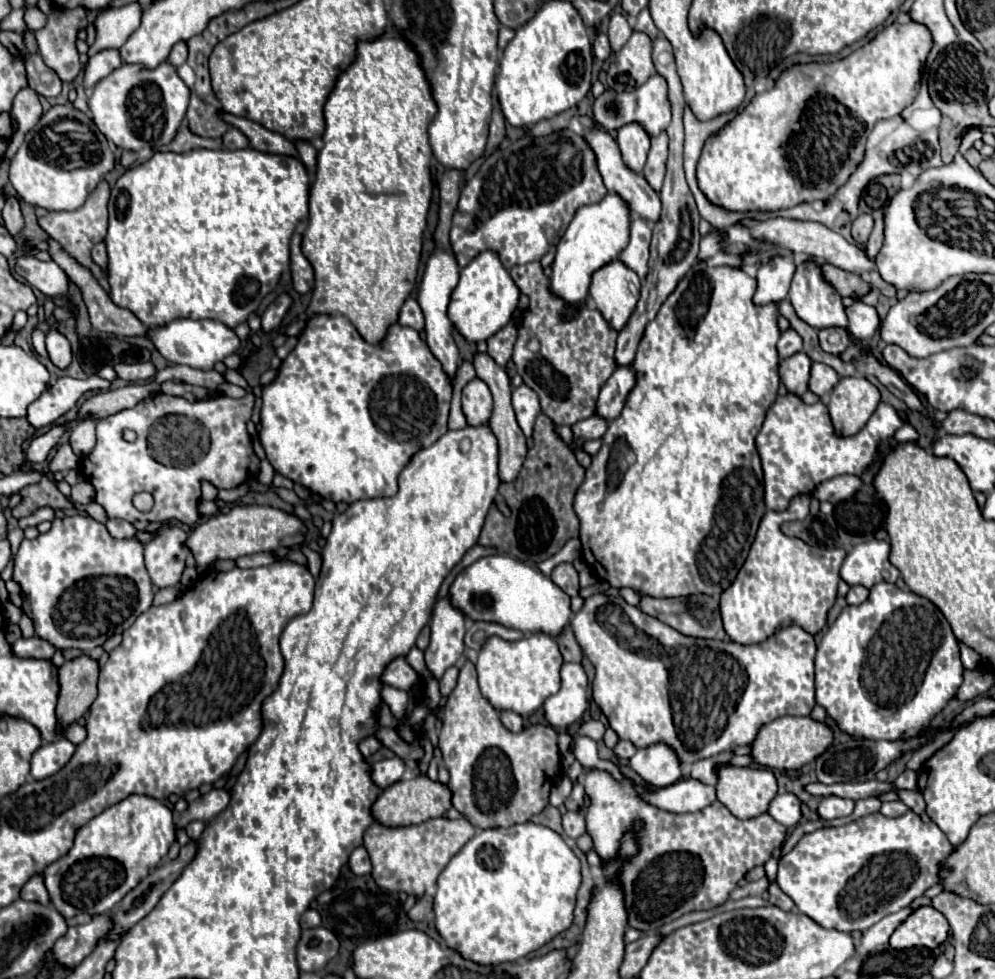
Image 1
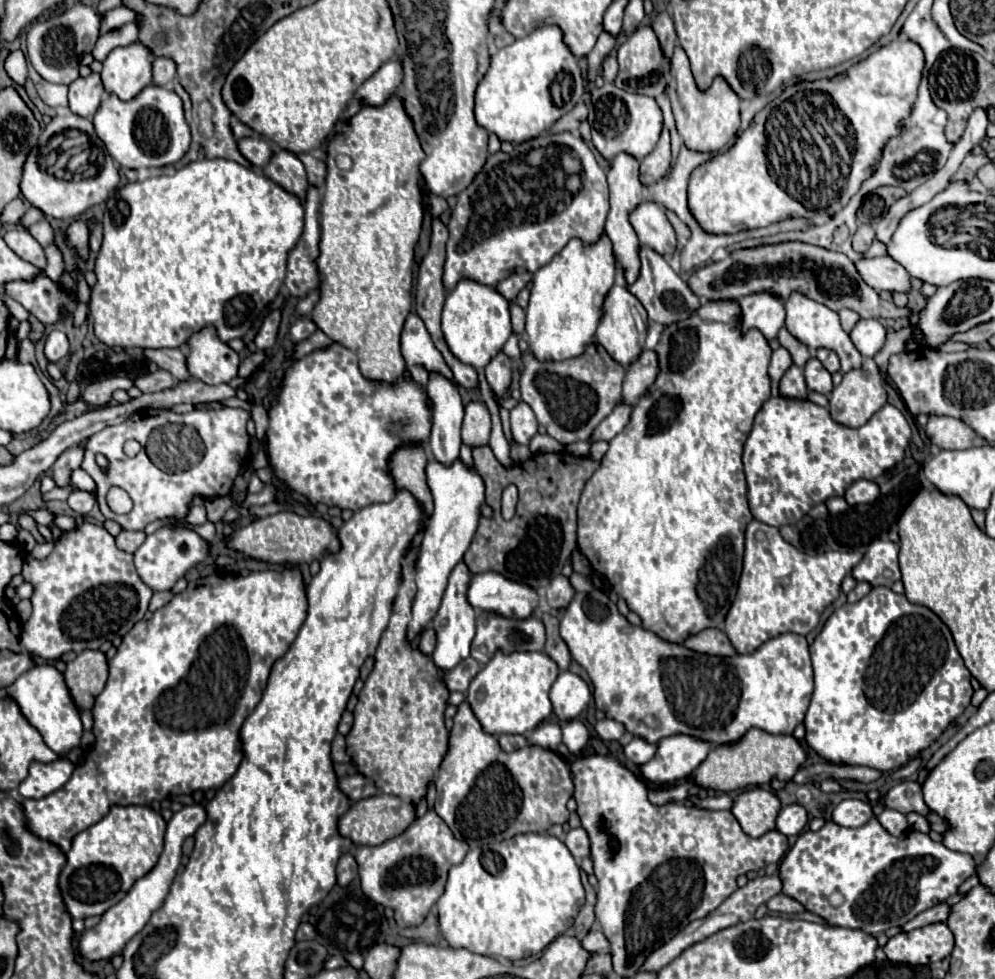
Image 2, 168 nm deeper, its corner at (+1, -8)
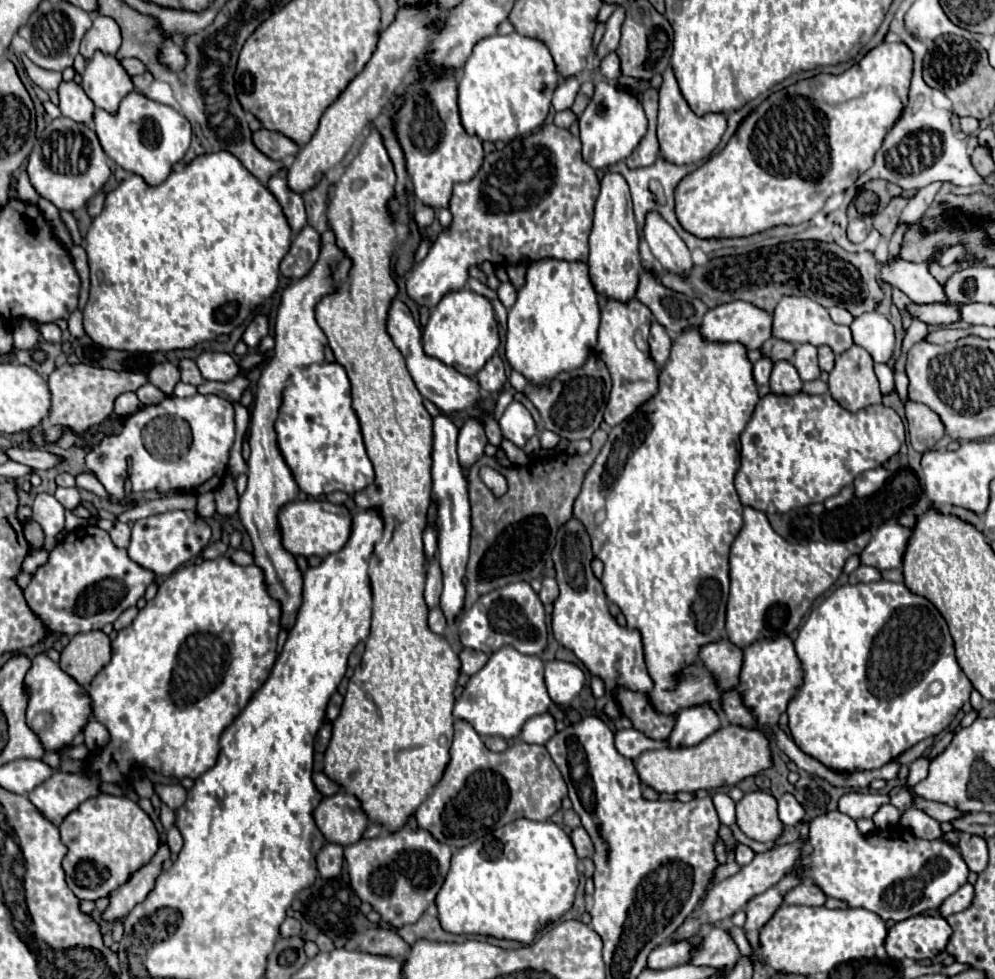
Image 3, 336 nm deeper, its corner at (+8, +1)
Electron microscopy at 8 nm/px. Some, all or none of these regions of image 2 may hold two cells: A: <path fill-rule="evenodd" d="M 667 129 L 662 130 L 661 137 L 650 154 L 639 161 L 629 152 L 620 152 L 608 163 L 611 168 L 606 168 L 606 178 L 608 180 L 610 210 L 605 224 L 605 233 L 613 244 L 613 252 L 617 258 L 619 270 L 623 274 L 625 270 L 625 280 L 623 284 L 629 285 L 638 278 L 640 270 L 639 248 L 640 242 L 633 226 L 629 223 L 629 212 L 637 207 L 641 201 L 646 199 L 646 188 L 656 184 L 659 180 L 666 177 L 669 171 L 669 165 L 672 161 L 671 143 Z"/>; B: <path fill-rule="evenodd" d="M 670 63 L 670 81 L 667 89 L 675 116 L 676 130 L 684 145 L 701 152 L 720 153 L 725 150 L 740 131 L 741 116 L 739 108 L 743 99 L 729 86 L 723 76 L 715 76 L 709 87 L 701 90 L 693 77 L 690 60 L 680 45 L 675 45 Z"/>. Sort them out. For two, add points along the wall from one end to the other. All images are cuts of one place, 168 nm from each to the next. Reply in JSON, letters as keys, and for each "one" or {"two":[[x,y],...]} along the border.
{"A":{"two":[[640,161],[638,168],[639,180],[645,189]]},"B":"one"}

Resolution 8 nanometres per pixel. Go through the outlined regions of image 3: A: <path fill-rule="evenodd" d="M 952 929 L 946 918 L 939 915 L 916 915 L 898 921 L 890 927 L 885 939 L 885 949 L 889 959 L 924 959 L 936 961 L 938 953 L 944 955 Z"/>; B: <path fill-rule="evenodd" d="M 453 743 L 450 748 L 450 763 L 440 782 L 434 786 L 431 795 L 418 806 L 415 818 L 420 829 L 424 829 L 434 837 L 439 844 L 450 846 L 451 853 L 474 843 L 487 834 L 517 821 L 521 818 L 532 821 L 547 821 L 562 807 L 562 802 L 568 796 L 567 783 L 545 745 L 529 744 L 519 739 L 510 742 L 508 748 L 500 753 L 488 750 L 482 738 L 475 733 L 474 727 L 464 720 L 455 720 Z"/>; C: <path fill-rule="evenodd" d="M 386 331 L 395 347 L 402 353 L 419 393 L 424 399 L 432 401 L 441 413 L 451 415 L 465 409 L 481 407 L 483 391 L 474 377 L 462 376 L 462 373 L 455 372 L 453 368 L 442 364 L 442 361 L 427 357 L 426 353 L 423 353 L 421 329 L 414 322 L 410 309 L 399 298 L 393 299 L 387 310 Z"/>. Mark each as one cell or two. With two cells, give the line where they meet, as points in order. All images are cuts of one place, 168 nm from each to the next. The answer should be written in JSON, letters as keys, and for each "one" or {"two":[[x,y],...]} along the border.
{"A":"one","B":"one","C":"one"}

